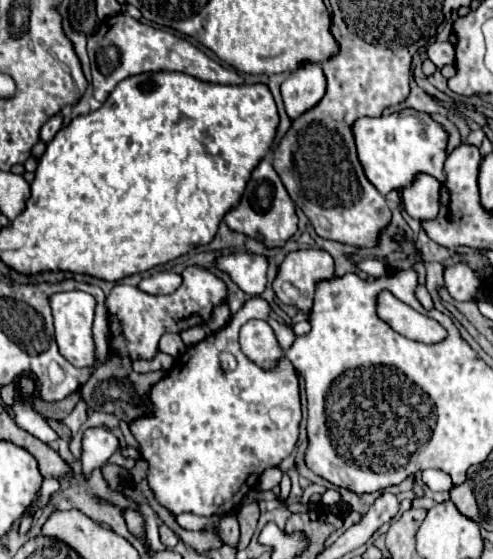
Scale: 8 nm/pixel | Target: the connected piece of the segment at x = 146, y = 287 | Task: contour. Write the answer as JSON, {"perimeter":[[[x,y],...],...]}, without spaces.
{"perimeter":[[[159,272],[155,276],[143,278],[139,282],[139,290],[147,294],[171,294],[181,286],[181,276],[175,272]]]}

